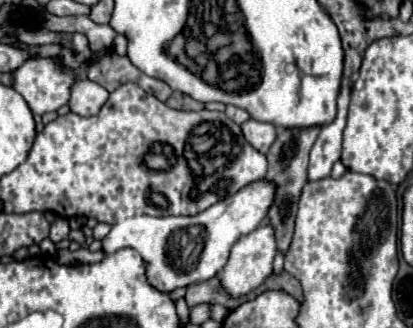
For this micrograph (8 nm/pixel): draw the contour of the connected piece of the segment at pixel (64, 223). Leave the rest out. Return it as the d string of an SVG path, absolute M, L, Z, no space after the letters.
M58 217L58 219L52 223L52 229L50 229L50 239L52 239L54 243L58 243L58 241L62 241L64 237L68 237L68 231L70 231L68 219Z

